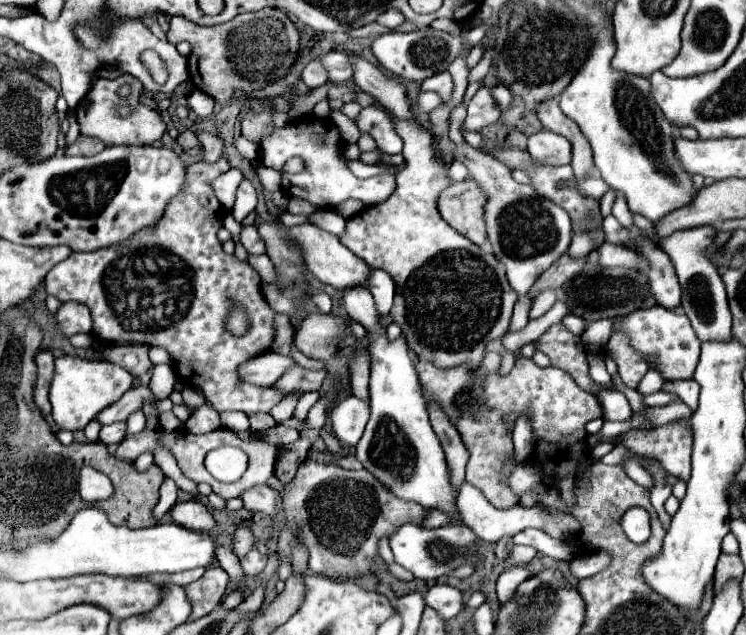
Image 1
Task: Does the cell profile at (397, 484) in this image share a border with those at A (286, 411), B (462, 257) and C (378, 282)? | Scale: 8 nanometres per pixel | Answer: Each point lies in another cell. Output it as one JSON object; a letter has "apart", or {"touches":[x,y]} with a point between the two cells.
{"A":"apart","B":{"touches":[407,348]},"C":{"touches":[374,302]}}

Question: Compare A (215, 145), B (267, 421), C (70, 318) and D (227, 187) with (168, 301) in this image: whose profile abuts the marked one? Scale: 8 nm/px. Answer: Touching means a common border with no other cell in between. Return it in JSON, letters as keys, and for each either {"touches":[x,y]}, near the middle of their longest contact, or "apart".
{"A":{"touches":[214,162]},"B":{"touches":[257,412]},"C":{"touches":[88,309]},"D":{"touches":[214,192]}}

